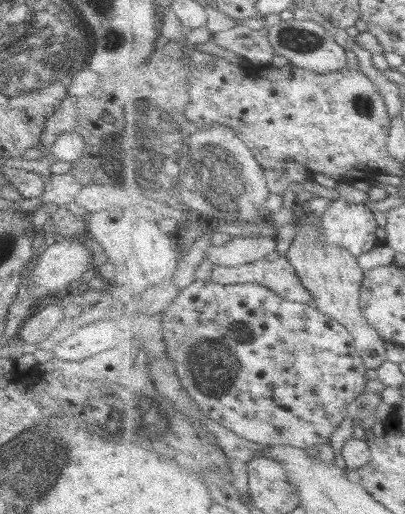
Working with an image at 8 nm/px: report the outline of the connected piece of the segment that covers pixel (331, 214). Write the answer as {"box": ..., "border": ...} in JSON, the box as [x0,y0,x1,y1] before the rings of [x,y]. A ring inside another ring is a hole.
{"box":[319,198,381,257],"border":[[[339,198],[329,204],[319,222],[323,231],[323,238],[327,244],[336,244],[349,249],[356,257],[370,253],[376,249],[381,241],[378,239],[378,221],[372,209],[363,203],[349,203]]]}

